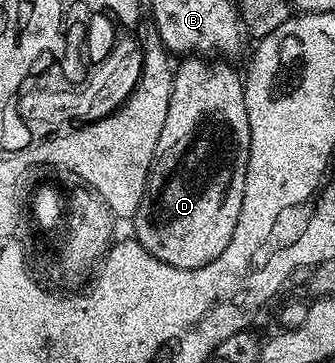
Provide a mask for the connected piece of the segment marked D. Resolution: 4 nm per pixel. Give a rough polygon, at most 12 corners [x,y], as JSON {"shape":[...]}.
{"shape":[[232,64],[176,66],[131,218],[155,259],[219,259],[251,147]]}

